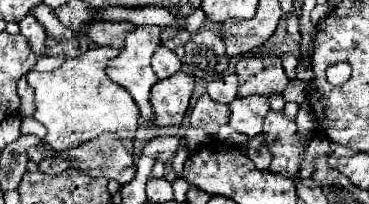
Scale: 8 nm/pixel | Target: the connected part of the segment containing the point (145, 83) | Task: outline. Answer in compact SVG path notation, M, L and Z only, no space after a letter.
M138 26L134 32L130 32L126 36L126 46L120 50L120 56L110 60L108 66L106 66L106 74L116 84L120 84L122 88L126 88L130 92L130 96L134 98L134 102L140 108L140 116L148 124L152 124L152 118L154 118L154 112L152 112L152 106L150 106L150 88L158 82L154 70L150 68L150 58L152 58L152 54L156 52L156 48L162 42L160 40L160 32L162 32L160 26Z

